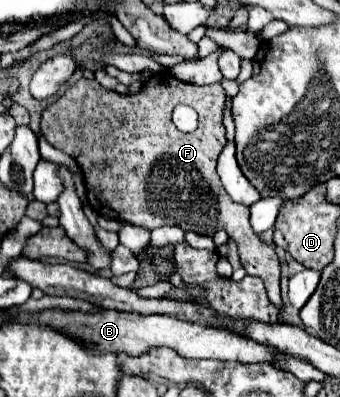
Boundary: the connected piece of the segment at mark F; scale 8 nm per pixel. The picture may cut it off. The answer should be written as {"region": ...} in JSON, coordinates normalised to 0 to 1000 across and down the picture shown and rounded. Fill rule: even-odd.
{"region":[[[465,184],[447,189],[406,234],[394,239],[353,237],[318,229],[282,204],[282,199],[229,199],[212,219],[194,224],[194,234],[141,264],[124,280],[118,325],[147,365],[165,375],[182,375],[241,426],[247,466],[253,466],[253,496],[271,526],[318,552],[341,552],[359,562],[412,567],[429,577],[459,577],[476,567],[524,567],[535,582],[571,582],[612,592],[612,577],[624,577],[624,531],[629,557],[641,577],[659,577],[700,620],[706,662],[724,678],[729,693],[759,693],[788,733],[788,753],[829,778],[824,753],[824,657],[800,622],[765,607],[765,597],[741,582],[729,547],[735,531],[724,516],[700,516],[676,501],[676,491],[659,481],[647,446],[635,436],[635,401],[665,360],[659,345],[659,315],[653,315],[653,275],[659,275],[659,224],[647,209],[624,214],[565,214],[535,209],[512,199],[506,189],[471,194]],[[518,264],[559,264],[588,290],[588,315],[571,335],[535,335],[506,310],[506,280]]]}

